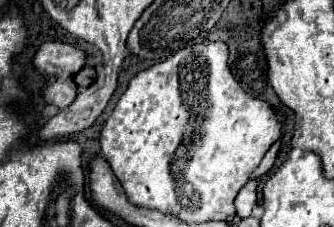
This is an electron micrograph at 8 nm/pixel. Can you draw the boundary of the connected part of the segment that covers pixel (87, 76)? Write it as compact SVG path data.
M84 67L84 69L80 69L80 71L74 75L74 81L76 81L78 87L82 87L82 85L92 85L94 79L96 79L96 69L92 69L92 67Z

